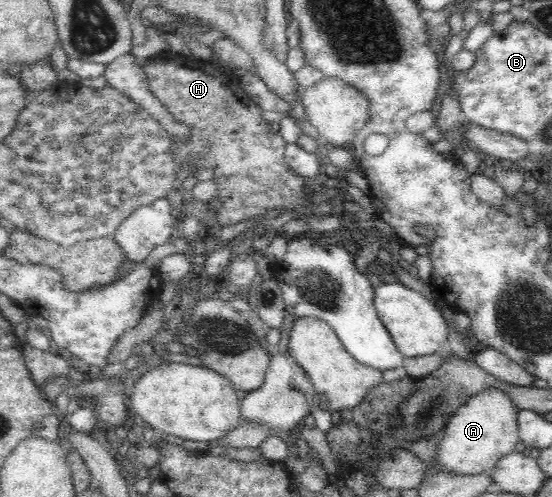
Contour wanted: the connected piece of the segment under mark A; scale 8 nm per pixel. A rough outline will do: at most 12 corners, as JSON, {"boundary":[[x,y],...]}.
{"boundary":[[486,389],[454,411],[437,472],[489,473],[516,451],[517,407]]}

